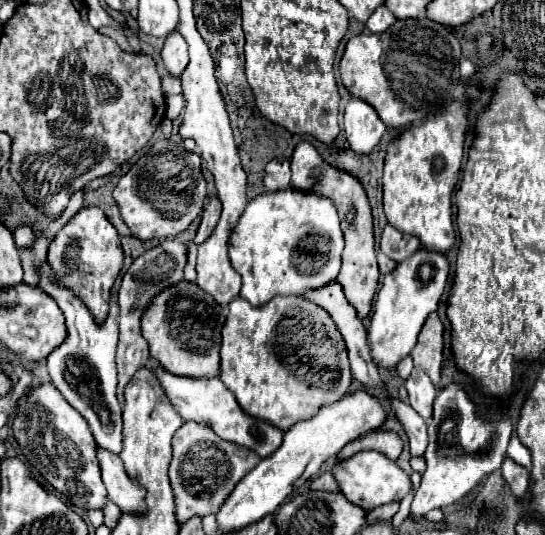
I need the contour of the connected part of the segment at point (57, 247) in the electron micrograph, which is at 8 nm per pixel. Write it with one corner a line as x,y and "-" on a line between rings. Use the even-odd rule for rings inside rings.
97,206
81,208
53,238
47,258
53,270
57,270
57,278
61,278
65,286
73,286
73,290
77,290
77,296
85,302
97,322
103,322
109,312
111,286
123,268
119,234
117,228
107,220
105,212
101,212
101,208

